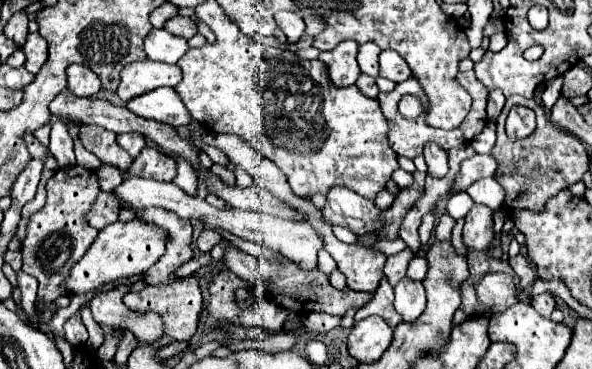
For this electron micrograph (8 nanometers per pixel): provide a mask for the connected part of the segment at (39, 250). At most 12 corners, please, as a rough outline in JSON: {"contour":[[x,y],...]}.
{"contour":[[58,170],[30,216],[22,270],[38,300],[64,280],[98,230],[84,212],[100,192],[94,170]]}

